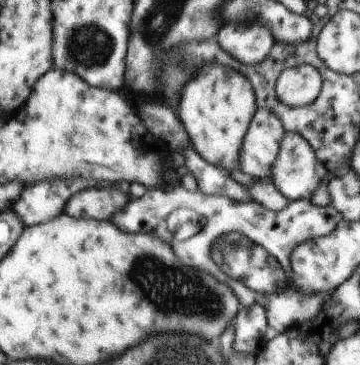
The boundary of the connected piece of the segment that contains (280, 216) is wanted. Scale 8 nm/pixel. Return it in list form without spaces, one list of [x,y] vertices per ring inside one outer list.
[[[180,183],[175,189],[169,191],[148,189],[143,197],[133,199],[123,211],[115,213],[113,223],[119,225],[123,231],[135,231],[135,233],[145,231],[145,227],[147,229],[155,227],[161,237],[171,241],[175,255],[179,255],[179,259],[183,259],[183,263],[193,265],[197,269],[207,269],[209,273],[215,273],[215,277],[219,277],[219,281],[232,287],[233,293],[241,305],[263,305],[270,333],[276,335],[298,327],[303,320],[317,317],[321,313],[324,303],[328,302],[331,294],[305,296],[302,291],[299,292],[292,285],[290,255],[303,241],[327,235],[337,227],[342,219],[343,217],[331,204],[325,207],[317,206],[313,205],[310,199],[301,198],[292,201],[282,210],[271,210],[262,201],[234,202],[231,198],[206,194],[201,190],[195,191],[195,193],[187,191]]]

